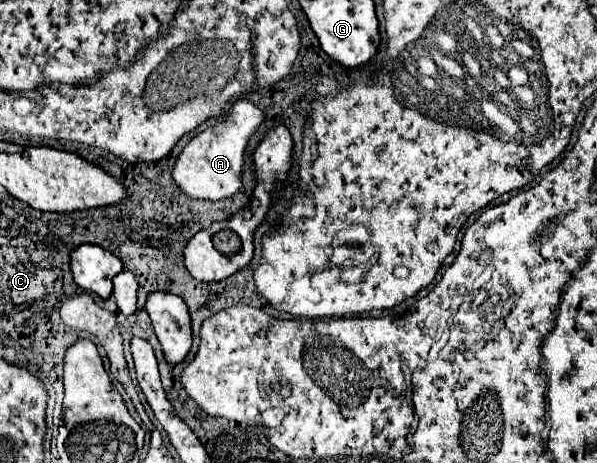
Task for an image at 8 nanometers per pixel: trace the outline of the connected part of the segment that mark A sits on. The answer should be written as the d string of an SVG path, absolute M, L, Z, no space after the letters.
M241 99L233 105L233 111L225 117L225 121L215 123L213 127L207 127L203 133L193 137L187 147L181 151L181 155L175 161L173 167L173 179L177 185L193 199L207 199L207 201L219 201L233 197L241 191L241 173L245 165L245 147L249 145L251 137L257 133L257 129L265 123L265 113L255 107L251 101Z

